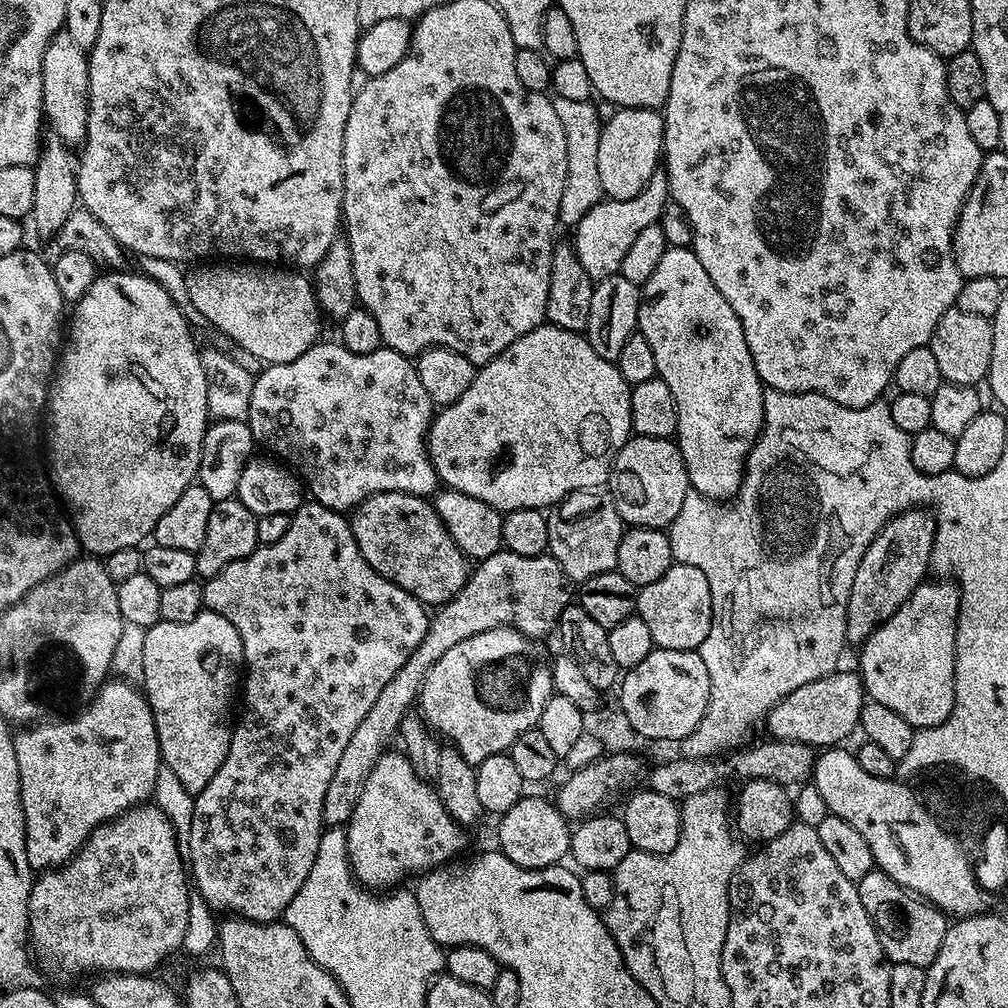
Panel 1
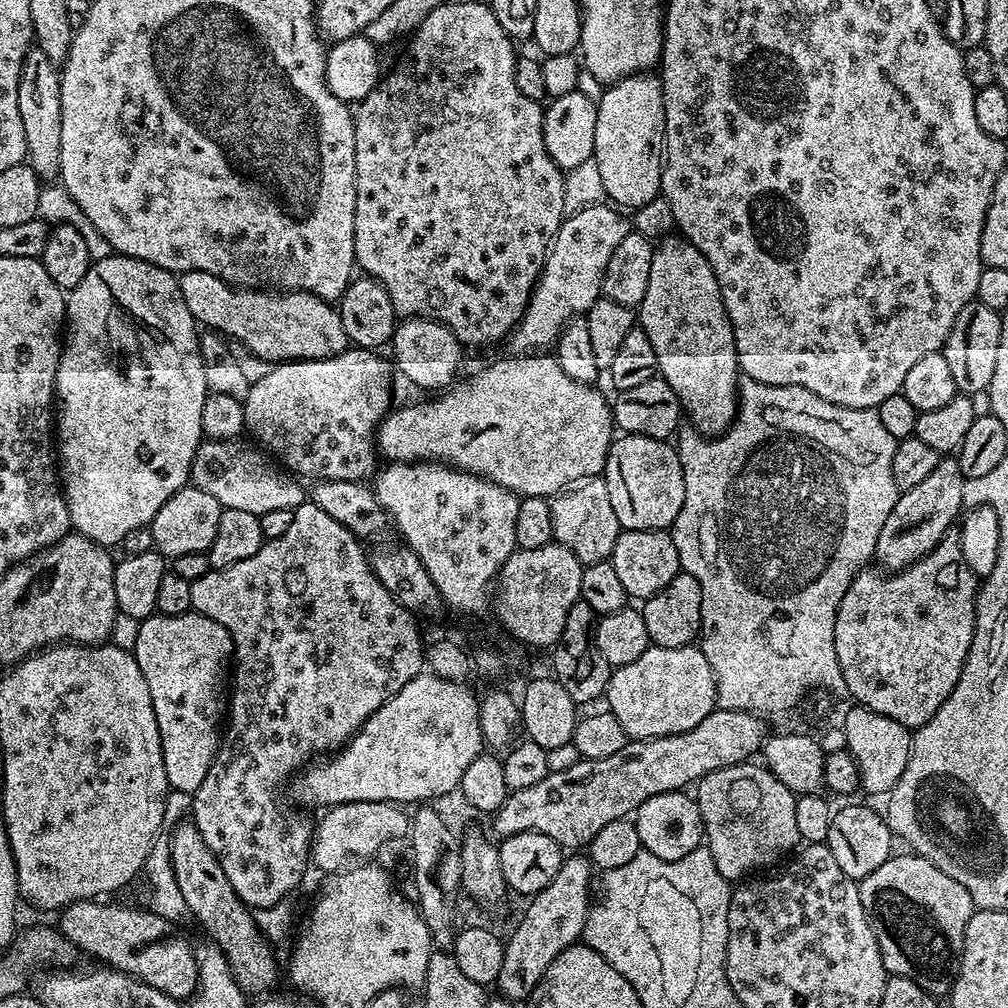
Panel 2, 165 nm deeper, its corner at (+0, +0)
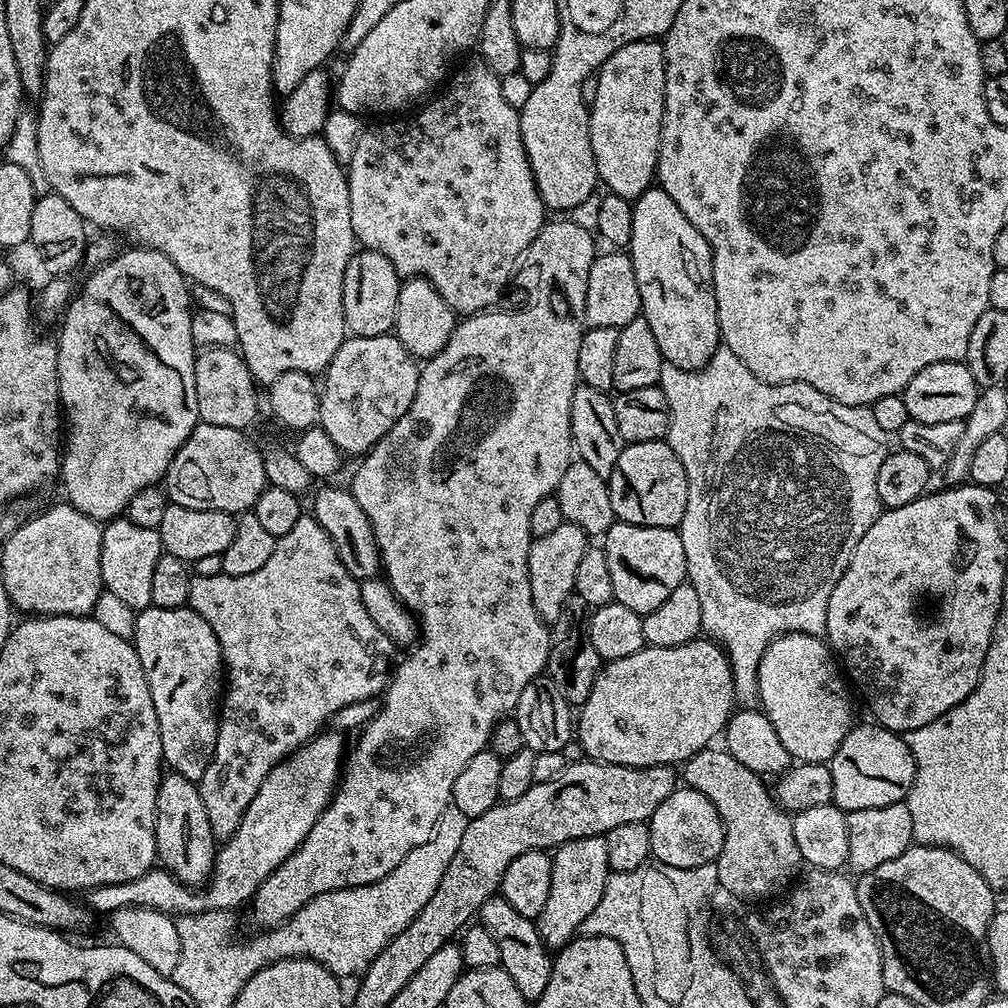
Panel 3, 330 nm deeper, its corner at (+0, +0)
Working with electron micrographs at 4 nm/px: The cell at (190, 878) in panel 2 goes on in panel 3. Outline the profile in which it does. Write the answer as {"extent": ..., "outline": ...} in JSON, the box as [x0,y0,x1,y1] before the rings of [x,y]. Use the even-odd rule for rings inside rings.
{"extent":[156,771,218,885],"outline":[[[174,771],[161,775],[156,799],[156,858],[162,865],[163,871],[169,872],[182,884],[207,885],[212,875],[212,864],[216,860],[217,851],[218,837],[210,830],[210,818],[206,818],[206,806],[202,806],[202,794],[199,787]]]}

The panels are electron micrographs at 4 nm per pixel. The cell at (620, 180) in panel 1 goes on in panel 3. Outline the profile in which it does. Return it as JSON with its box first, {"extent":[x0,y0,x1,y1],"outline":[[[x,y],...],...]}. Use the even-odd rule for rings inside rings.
{"extent":[588,39,666,202],"outline":[[[659,39],[654,40],[635,40],[626,46],[622,46],[622,50],[614,50],[614,54],[610,54],[610,58],[606,58],[606,62],[596,73],[594,77],[594,85],[596,89],[590,92],[590,111],[588,114],[588,125],[590,126],[590,146],[594,150],[594,162],[596,163],[596,174],[601,185],[604,184],[609,193],[620,195],[622,198],[635,202],[642,193],[647,192],[653,187],[656,180],[656,163],[658,162],[658,154],[660,153],[660,135],[662,134],[662,114],[664,113],[664,87],[666,86],[666,70],[664,69],[664,46]]]}

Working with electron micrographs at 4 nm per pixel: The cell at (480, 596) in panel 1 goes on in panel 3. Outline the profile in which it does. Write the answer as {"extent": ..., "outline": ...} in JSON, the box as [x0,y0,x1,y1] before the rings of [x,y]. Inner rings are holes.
{"extent":[528,523,590,622],"outline":[[[565,523],[558,526],[545,536],[533,539],[528,555],[528,569],[530,570],[530,594],[534,598],[534,608],[545,622],[553,622],[564,612],[568,599],[573,599],[576,587],[574,574],[578,570],[580,560],[585,550],[590,546],[590,537],[584,530],[573,524]]]}

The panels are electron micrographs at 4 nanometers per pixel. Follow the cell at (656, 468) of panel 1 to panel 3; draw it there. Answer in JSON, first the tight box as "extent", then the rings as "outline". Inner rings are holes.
{"extent":[606,440,688,529],"outline":[[[655,440],[654,442],[625,444],[614,470],[606,479],[610,490],[612,515],[617,521],[638,526],[679,529],[682,514],[686,514],[688,483],[686,482],[686,470],[682,462],[678,462],[678,454],[674,454],[674,450],[667,442]]]}

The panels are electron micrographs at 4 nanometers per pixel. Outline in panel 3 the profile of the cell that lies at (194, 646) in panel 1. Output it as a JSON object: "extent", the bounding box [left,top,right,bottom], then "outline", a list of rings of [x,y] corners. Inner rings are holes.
{"extent":[134,606,226,782],"outline":[[[190,606],[150,607],[136,613],[134,643],[150,686],[150,698],[154,698],[164,763],[182,778],[198,782],[212,761],[220,725],[218,705],[226,669],[218,638],[210,630],[210,622]]]}

